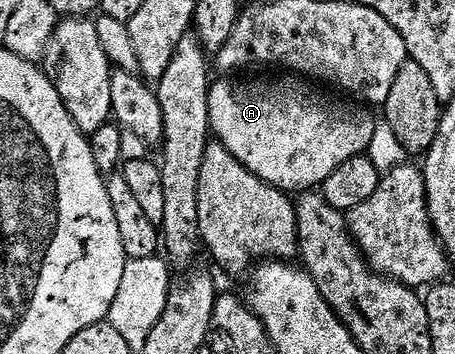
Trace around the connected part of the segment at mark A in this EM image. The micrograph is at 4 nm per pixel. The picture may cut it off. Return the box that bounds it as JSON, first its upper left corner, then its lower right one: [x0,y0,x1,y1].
[210,80,378,195]

